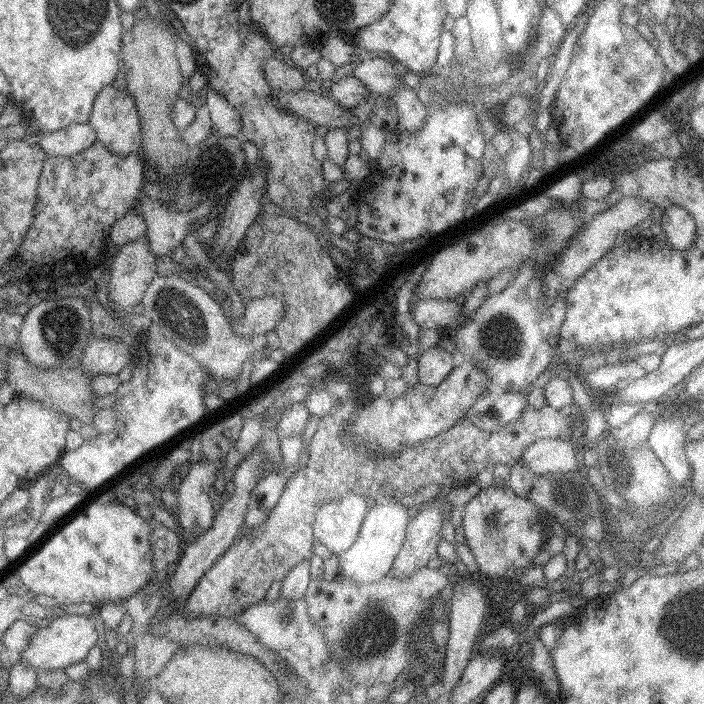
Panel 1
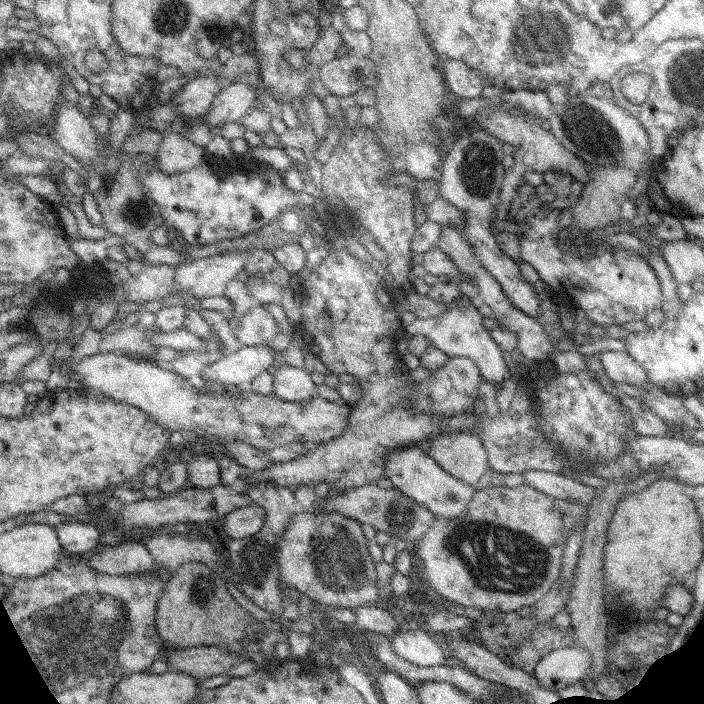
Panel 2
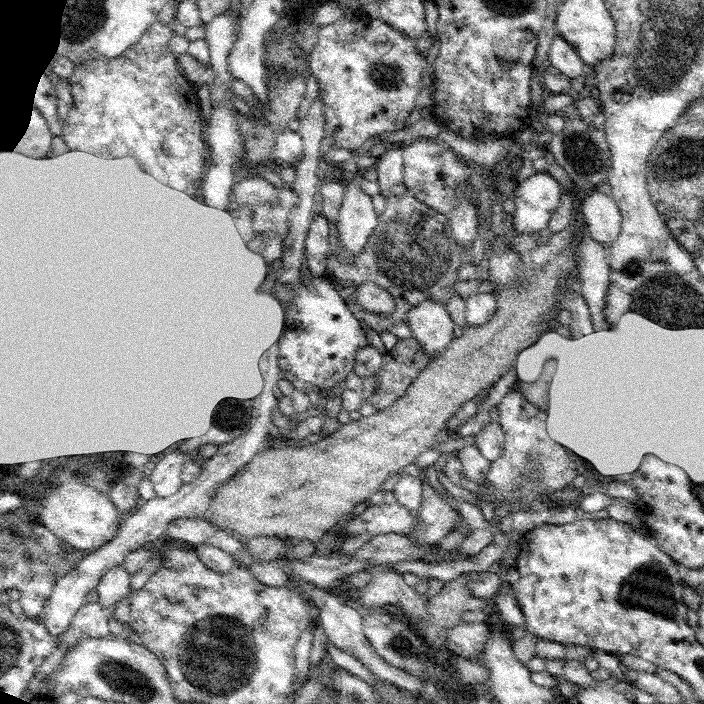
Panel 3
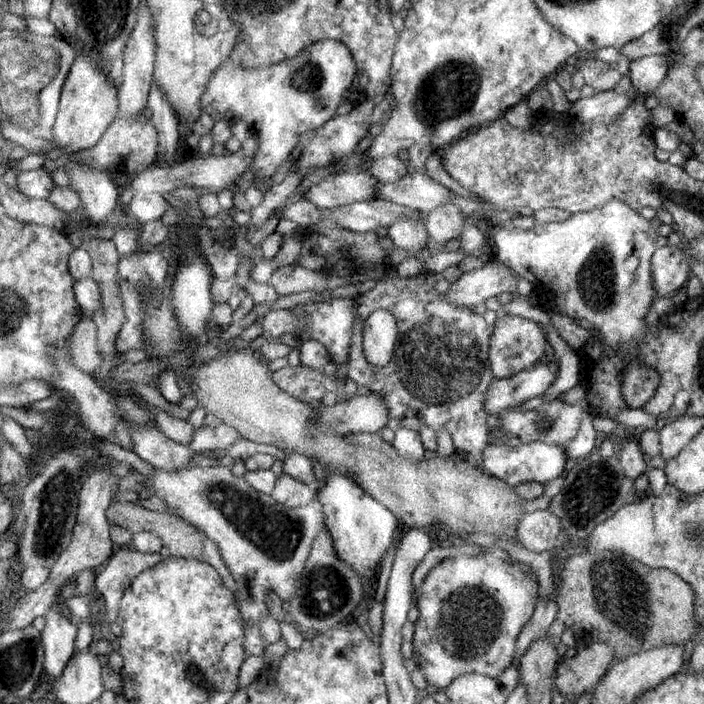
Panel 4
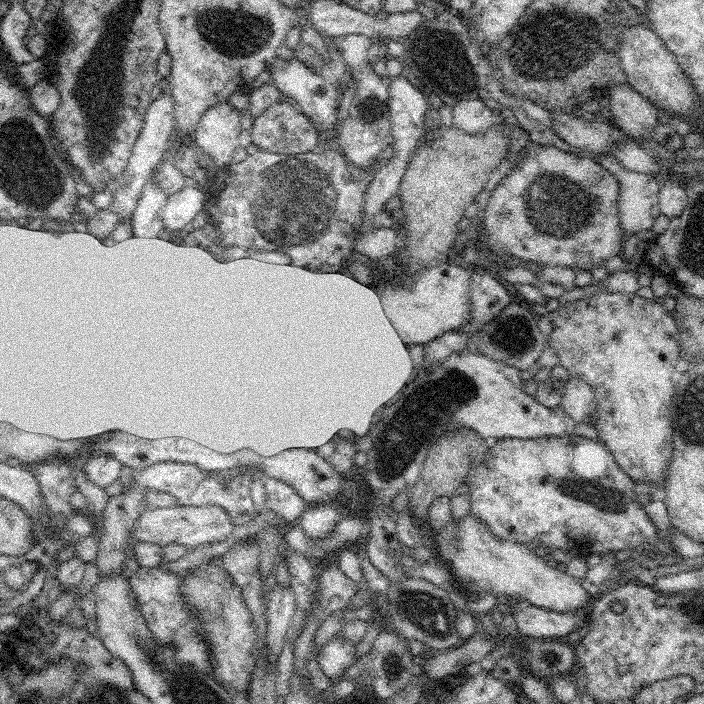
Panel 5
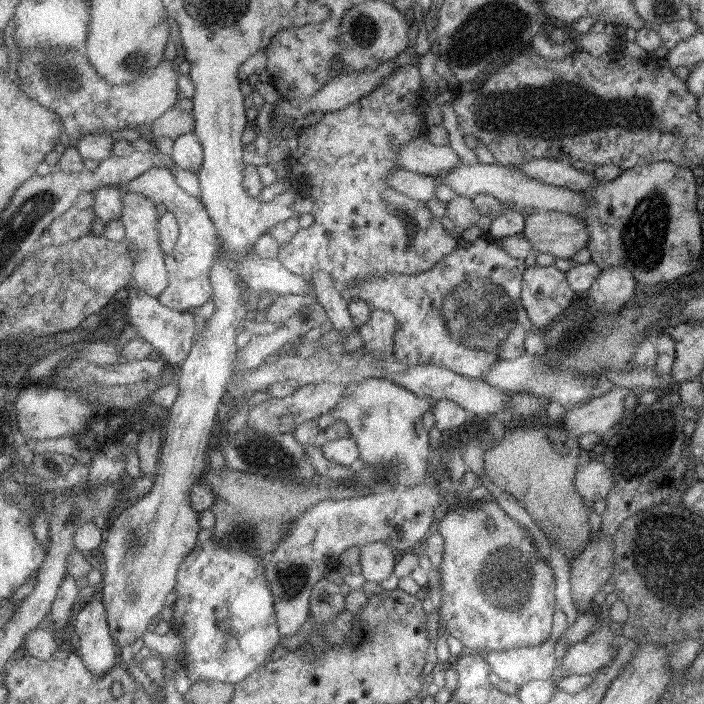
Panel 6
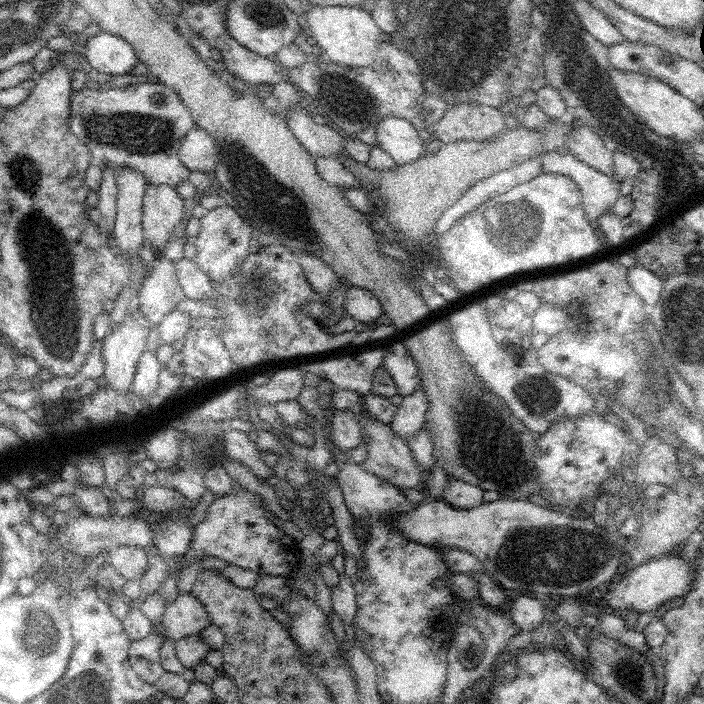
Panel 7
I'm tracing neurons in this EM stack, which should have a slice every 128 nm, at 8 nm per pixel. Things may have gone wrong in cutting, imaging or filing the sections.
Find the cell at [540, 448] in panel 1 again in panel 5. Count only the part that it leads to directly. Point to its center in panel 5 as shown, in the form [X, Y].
[472, 115]

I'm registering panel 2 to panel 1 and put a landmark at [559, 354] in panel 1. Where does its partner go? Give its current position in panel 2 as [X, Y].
[186, 445]

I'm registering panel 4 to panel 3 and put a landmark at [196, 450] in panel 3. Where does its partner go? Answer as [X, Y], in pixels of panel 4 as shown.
[181, 222]

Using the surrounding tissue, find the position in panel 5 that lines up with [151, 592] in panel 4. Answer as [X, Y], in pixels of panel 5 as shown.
[491, 517]

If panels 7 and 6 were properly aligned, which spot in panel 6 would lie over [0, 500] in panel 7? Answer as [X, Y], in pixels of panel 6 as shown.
[260, 39]

